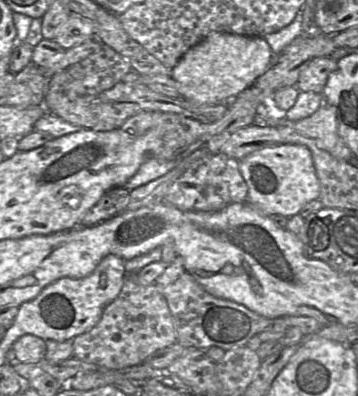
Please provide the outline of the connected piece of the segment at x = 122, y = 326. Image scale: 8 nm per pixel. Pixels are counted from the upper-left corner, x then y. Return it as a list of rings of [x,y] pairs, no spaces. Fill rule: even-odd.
[[[126,274],[119,295],[104,308],[99,322],[72,339],[72,357],[102,368],[118,370],[140,365],[154,352],[176,341],[172,314],[155,283],[140,285],[135,274]]]

